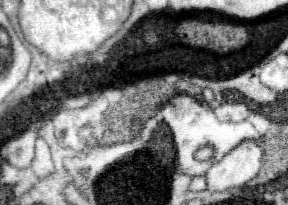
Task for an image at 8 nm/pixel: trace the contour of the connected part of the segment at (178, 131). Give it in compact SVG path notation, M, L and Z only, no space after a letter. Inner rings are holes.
M177 94L173 96L165 106L163 106L163 116L165 124L171 128L177 158L175 158L175 168L189 174L189 176L201 176L209 170L209 166L217 160L221 160L229 150L233 150L239 142L243 140L259 140L259 132L249 124L249 122L221 122L213 110L207 110L201 102L187 94Z

